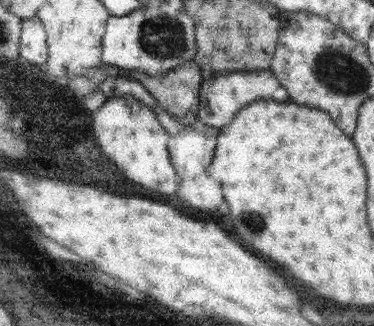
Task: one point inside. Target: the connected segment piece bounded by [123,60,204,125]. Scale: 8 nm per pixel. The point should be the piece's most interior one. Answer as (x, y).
(177, 90)

